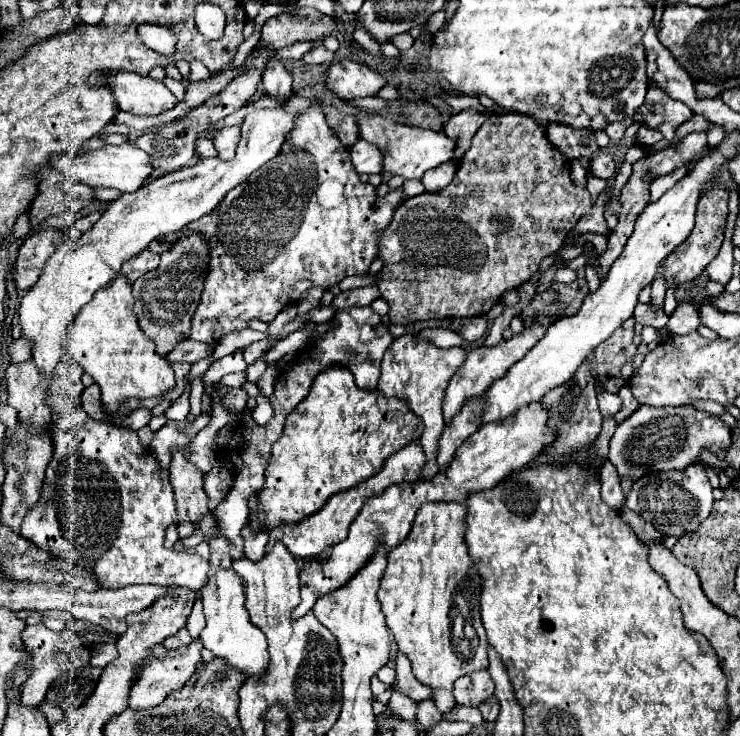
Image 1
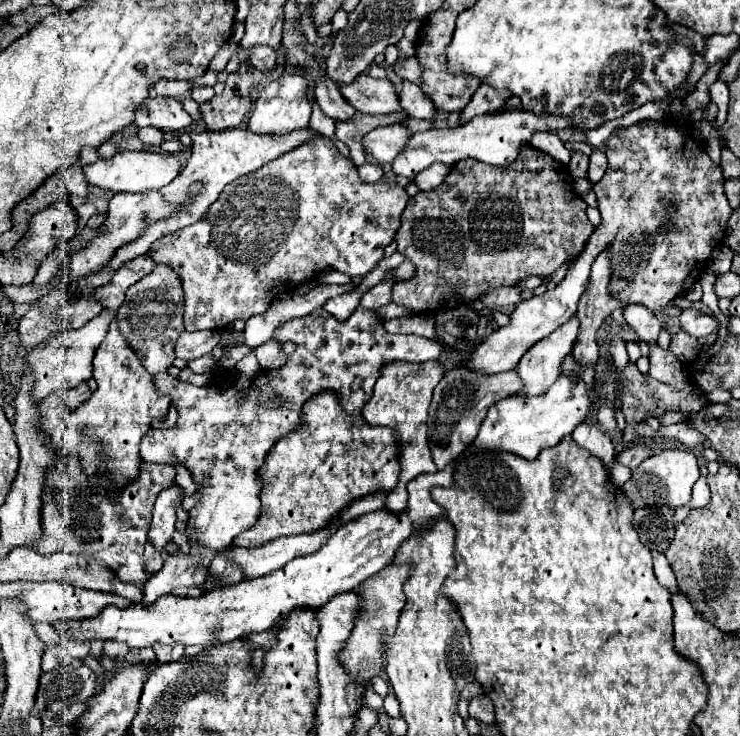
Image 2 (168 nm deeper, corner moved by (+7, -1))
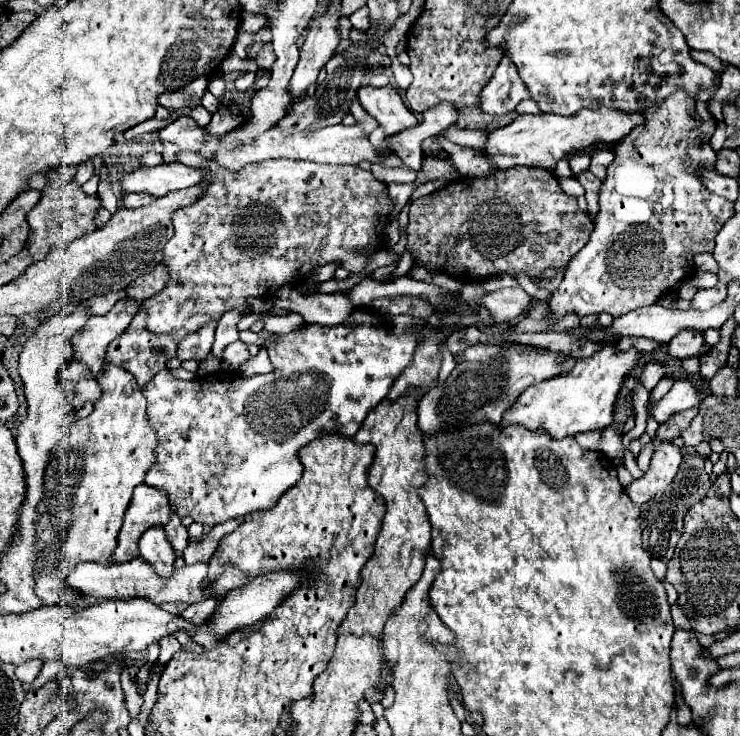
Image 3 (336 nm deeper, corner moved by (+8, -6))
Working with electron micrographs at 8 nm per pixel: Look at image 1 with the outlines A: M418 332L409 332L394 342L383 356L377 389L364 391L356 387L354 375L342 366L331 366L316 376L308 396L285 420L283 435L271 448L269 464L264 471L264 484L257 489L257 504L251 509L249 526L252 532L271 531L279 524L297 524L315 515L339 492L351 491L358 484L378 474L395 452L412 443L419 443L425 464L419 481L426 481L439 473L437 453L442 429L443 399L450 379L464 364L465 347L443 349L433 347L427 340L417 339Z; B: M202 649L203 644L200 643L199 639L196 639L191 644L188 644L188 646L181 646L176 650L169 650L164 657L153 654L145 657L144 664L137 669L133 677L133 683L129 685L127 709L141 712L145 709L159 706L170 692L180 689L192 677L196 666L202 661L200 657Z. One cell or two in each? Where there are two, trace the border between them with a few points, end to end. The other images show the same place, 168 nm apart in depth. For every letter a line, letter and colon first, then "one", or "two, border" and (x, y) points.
A: two, border (377, 388), (388, 398), (395, 396), (402, 399), (419, 419), (422, 424), (419, 442)
B: one

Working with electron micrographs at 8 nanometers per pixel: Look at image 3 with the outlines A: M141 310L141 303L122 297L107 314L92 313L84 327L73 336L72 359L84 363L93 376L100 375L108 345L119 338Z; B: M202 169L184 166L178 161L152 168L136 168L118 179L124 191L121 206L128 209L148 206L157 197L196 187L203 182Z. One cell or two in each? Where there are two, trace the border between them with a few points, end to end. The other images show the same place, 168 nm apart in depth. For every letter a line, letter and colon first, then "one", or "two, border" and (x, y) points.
A: one
B: two, border (124, 193), (144, 192), (156, 197)

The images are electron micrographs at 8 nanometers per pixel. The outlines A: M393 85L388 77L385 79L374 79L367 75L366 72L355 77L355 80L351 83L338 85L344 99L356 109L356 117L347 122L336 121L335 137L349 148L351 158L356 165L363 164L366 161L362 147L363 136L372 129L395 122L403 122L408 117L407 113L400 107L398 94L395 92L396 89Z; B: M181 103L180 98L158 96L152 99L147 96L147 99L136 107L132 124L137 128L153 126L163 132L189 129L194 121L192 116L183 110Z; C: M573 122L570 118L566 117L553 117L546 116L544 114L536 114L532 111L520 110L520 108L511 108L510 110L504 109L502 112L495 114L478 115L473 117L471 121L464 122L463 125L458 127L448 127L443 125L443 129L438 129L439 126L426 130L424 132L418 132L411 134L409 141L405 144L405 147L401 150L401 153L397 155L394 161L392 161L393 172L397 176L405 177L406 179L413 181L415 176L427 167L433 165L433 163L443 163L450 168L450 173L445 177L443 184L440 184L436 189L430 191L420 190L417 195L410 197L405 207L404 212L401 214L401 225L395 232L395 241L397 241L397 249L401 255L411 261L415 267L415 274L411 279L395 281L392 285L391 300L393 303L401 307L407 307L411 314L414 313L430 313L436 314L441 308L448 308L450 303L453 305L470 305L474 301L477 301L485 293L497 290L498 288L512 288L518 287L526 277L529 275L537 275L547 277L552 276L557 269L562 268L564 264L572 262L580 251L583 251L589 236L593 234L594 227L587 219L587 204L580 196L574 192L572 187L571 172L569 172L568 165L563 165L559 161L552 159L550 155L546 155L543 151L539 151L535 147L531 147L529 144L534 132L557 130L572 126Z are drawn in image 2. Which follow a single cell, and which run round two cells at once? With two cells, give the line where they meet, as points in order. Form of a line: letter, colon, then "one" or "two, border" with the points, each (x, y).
A: two, border (401, 110), (375, 115), (356, 112)
B: one
C: two, border (528, 144), (523, 143), (515, 158), (505, 166), (467, 157), (450, 168)

